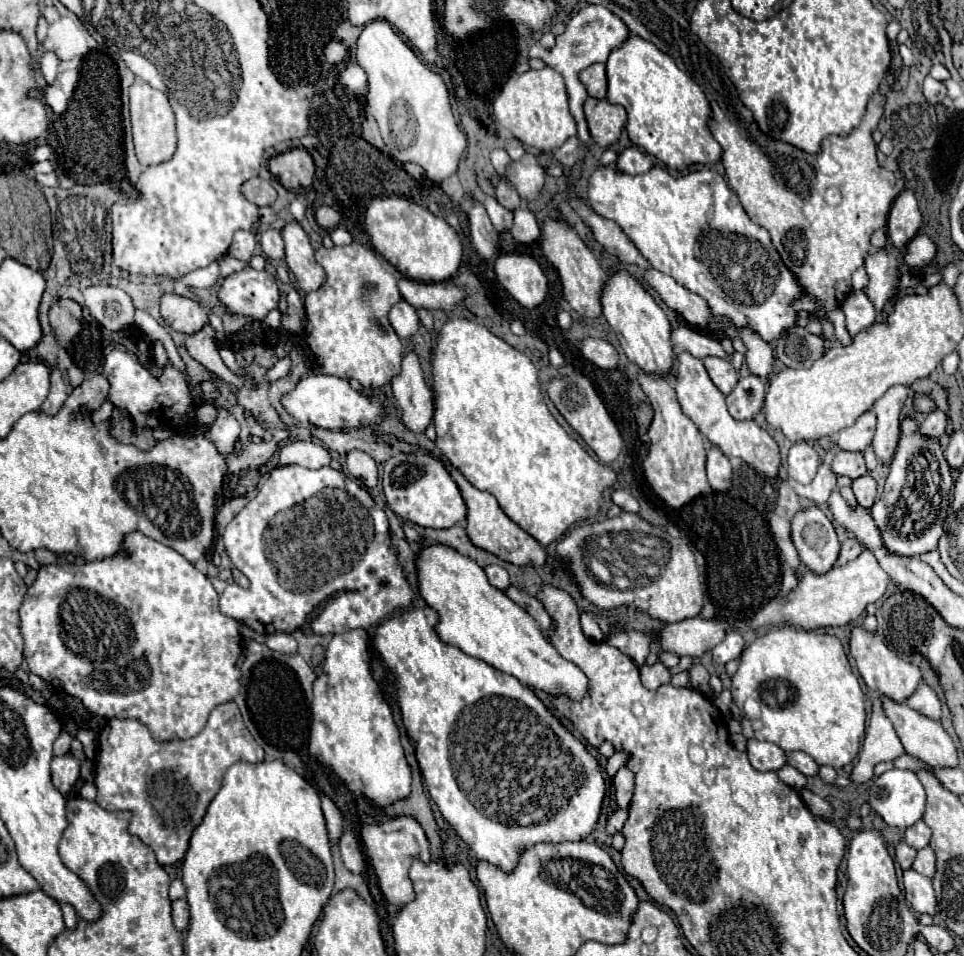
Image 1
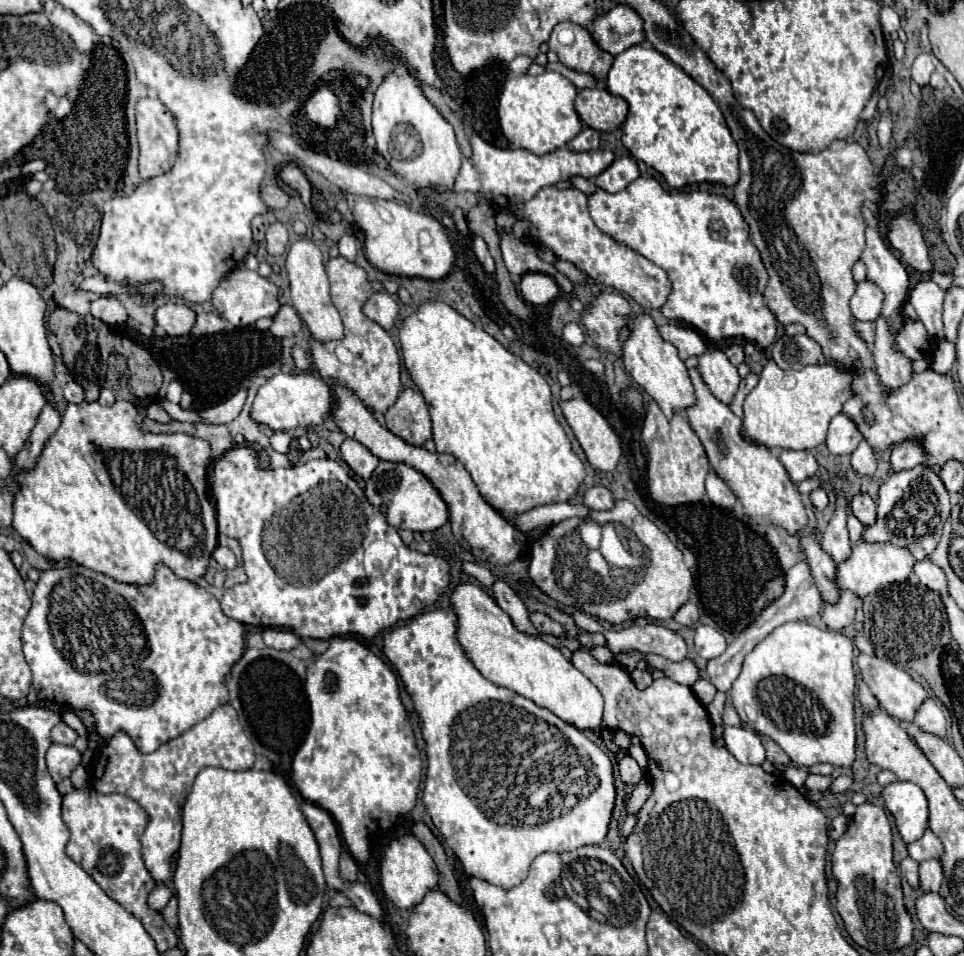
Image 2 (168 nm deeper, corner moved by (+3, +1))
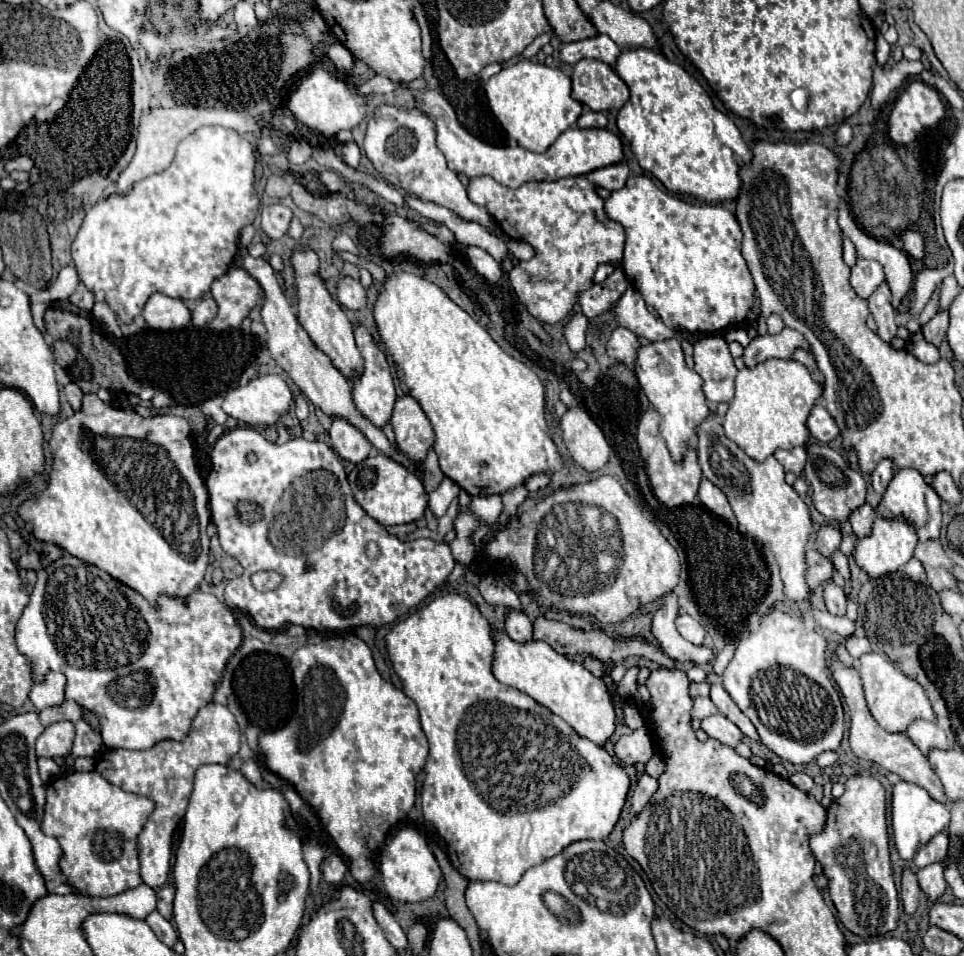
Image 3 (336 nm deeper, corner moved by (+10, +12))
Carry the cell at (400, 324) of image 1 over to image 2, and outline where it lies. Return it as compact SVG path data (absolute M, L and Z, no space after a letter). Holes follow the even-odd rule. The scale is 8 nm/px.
M374 293L364 305L364 313L370 319L374 319L376 323L380 323L384 329L392 329L396 325L400 307L398 307L398 301L392 295Z

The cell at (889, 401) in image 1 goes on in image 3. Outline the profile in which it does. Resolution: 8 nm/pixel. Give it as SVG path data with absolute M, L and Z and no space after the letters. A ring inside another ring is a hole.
M883 282L869 298L867 298L867 304L869 304L869 312L871 316L875 318L877 322L877 334L881 340L885 342L891 342L891 338L895 336L897 332L897 322L895 322L895 310L891 306L891 292L889 292L889 286Z

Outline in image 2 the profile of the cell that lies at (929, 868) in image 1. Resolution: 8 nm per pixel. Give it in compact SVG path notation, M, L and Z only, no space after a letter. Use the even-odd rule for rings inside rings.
M928 859L920 863L920 889L924 891L938 891L942 883L942 867L940 861Z

